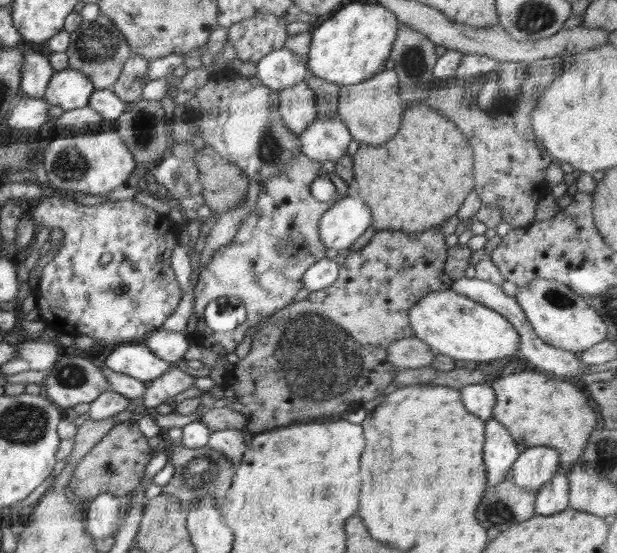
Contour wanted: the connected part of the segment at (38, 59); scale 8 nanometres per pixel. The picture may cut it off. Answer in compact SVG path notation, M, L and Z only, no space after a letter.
M39 51L22 52L20 90L22 95L43 98L47 85L54 75L49 57Z

